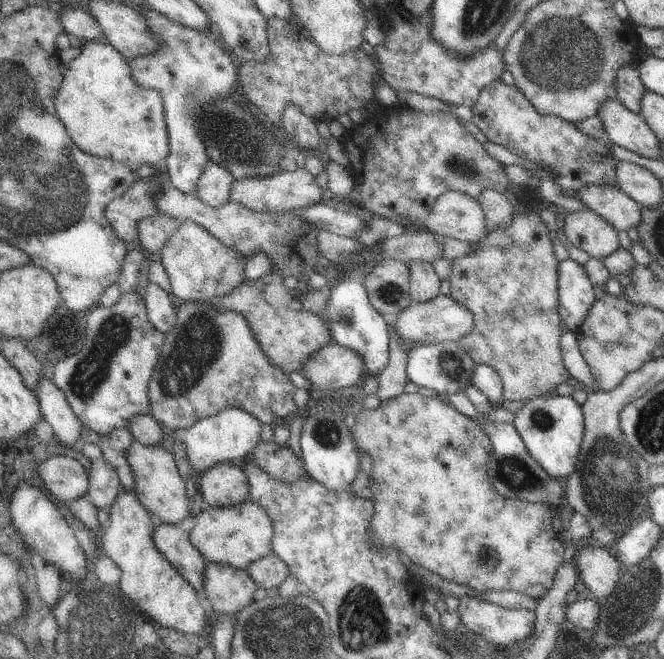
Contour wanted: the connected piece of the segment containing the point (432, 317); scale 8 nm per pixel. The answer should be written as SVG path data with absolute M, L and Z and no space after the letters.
M438 295L428 302L412 302L396 317L394 330L398 338L417 342L417 344L438 344L445 342L459 342L470 334L474 328L474 314L460 306L452 297Z

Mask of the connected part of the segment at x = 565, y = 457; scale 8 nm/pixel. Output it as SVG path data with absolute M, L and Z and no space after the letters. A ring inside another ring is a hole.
M555 395L555 397L548 396L528 401L517 412L513 423L530 456L552 478L565 481L572 474L580 454L585 429L582 407L572 395Z

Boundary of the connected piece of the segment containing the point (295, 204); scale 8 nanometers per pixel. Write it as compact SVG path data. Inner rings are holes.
M296 168L294 171L274 172L264 178L242 178L233 180L228 200L236 204L244 204L254 212L290 213L298 208L308 208L320 204L324 198L324 191L318 185L317 178L306 169Z

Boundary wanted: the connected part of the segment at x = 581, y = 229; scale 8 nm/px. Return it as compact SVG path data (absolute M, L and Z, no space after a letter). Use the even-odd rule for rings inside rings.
M587 207L569 212L564 232L572 245L584 250L590 257L604 259L621 246L616 228Z

